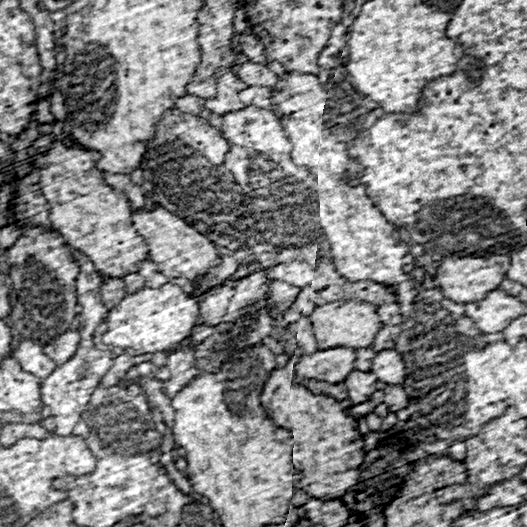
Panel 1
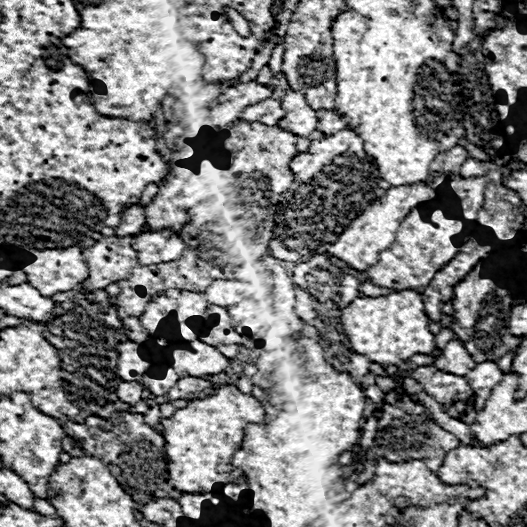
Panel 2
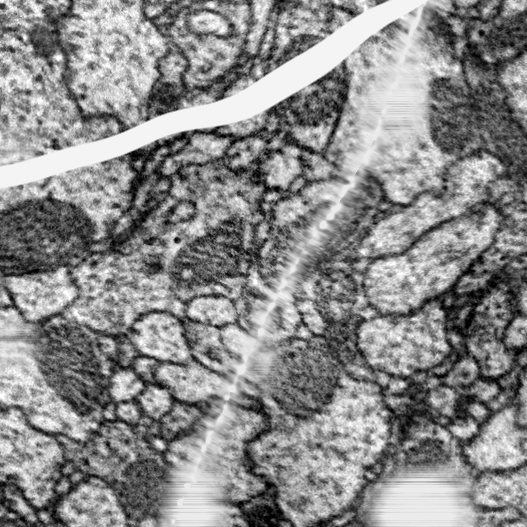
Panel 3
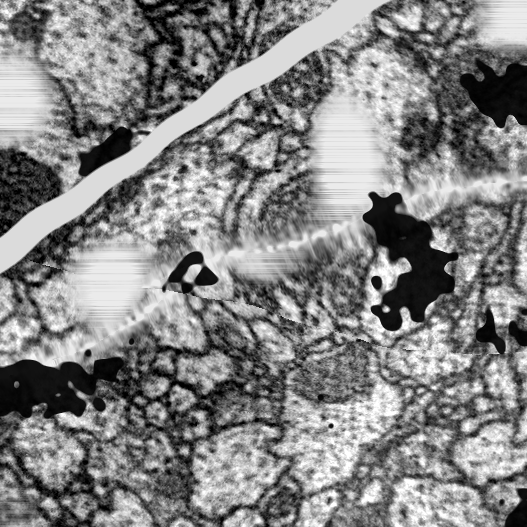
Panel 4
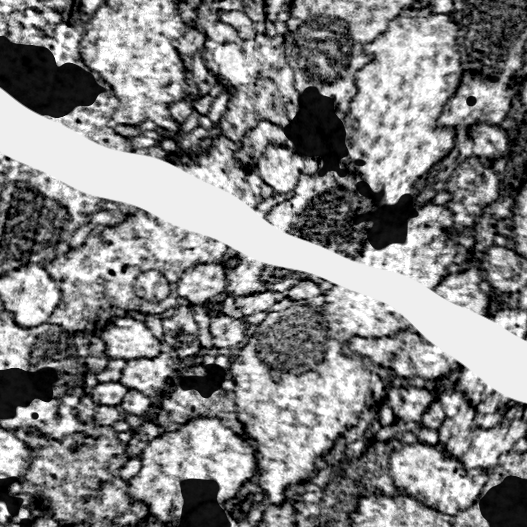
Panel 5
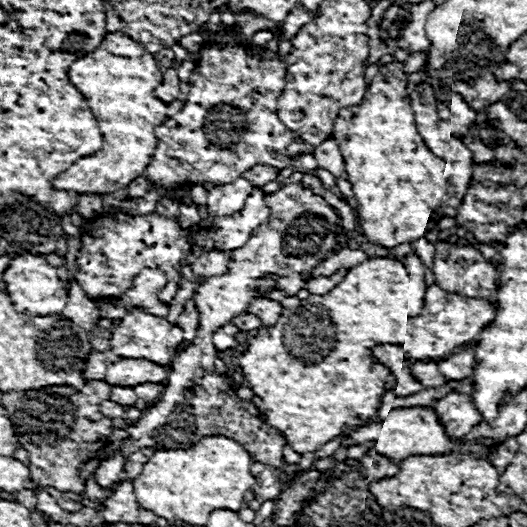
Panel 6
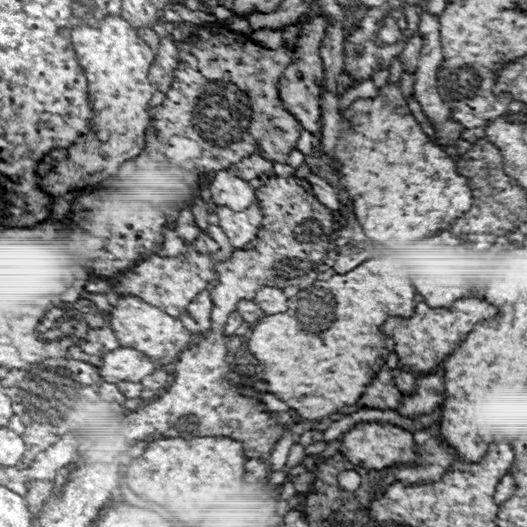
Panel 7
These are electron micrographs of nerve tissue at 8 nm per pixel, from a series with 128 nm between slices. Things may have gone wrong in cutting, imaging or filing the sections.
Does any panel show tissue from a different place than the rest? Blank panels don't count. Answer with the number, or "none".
none

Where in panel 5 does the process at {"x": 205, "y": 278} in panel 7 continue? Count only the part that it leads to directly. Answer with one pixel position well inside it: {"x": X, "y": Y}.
{"x": 150, "y": 285}

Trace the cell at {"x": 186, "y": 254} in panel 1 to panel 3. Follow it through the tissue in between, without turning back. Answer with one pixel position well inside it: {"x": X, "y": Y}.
{"x": 392, "y": 236}

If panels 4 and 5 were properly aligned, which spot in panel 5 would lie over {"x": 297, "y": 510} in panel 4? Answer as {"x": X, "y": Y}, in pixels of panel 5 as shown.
{"x": 262, "y": 517}

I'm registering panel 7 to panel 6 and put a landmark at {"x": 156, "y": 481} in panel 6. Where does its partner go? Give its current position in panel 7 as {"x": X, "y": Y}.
{"x": 152, "y": 467}

